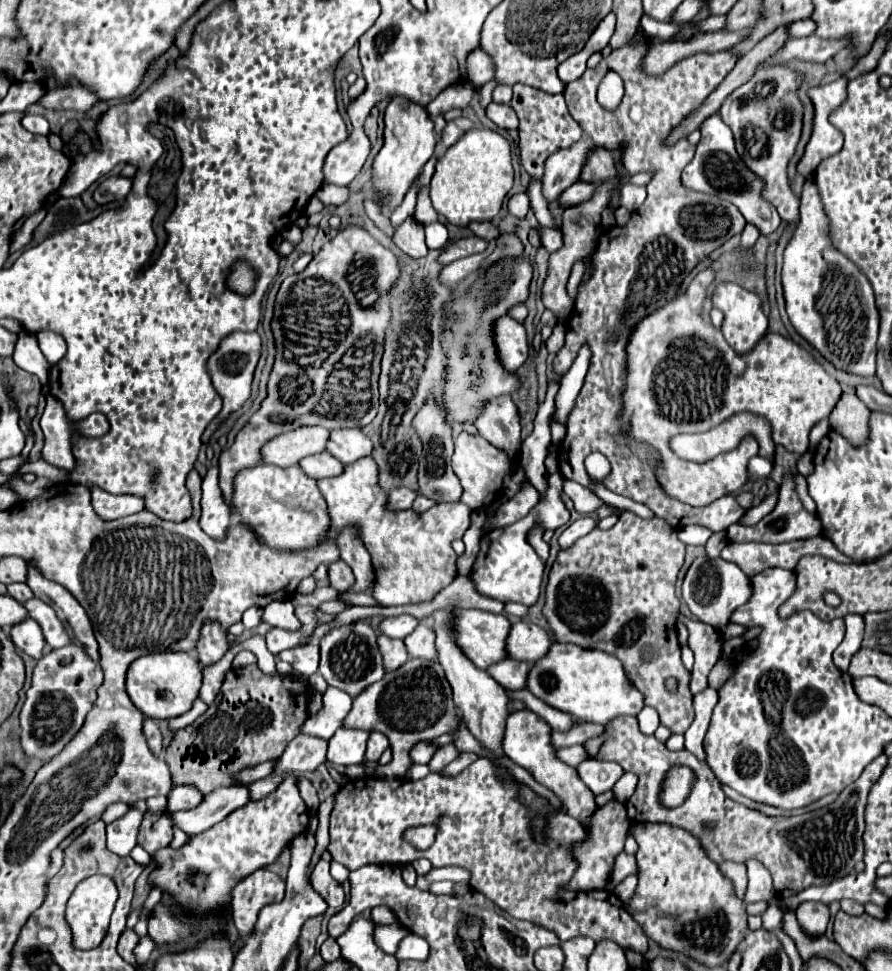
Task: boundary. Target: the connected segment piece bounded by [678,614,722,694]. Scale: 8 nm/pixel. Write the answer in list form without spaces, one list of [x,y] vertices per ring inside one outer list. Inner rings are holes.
[[[678,614],[678,622],[682,622],[688,628],[688,646],[694,652],[694,668],[692,668],[692,680],[690,680],[690,690],[692,694],[702,692],[708,686],[708,674],[712,666],[716,664],[722,648],[722,638],[718,630],[712,630],[710,626],[692,620],[684,614]]]

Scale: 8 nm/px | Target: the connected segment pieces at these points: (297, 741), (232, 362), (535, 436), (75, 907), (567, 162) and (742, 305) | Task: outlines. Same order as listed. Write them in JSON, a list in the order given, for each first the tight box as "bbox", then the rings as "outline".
[{"bbox":[272,736,326,774],"outline":[[[296,736],[276,760],[272,774],[308,774],[326,762],[326,740]]]},{"bbox":[202,332,260,460],"outline":[[[232,332],[228,334],[220,346],[216,348],[216,352],[212,352],[212,356],[206,362],[206,370],[212,378],[212,384],[216,388],[218,394],[222,394],[223,411],[218,413],[218,416],[210,422],[204,434],[202,435],[202,442],[207,444],[206,457],[211,460],[214,457],[214,451],[210,444],[210,439],[213,433],[218,429],[220,424],[227,419],[234,410],[238,410],[246,398],[250,396],[250,384],[252,384],[252,374],[256,368],[256,362],[260,358],[260,336],[256,332]]]},{"bbox":[520,380,558,494],"outline":[[[552,380],[548,384],[548,394],[546,400],[540,404],[538,416],[534,420],[534,430],[532,434],[522,442],[522,452],[520,452],[520,464],[524,472],[528,474],[528,480],[540,490],[540,494],[546,490],[546,466],[544,460],[548,456],[548,444],[550,444],[550,426],[548,420],[554,412],[554,396],[558,392],[558,382]]]},{"bbox":[66,876,118,950],"outline":[[[90,876],[76,886],[76,890],[72,892],[72,896],[66,904],[66,922],[72,930],[74,948],[92,950],[92,948],[100,946],[100,942],[104,940],[104,936],[108,932],[110,914],[114,910],[116,900],[118,900],[118,890],[116,890],[114,880],[110,880],[108,876]]]},{"bbox":[542,140,594,204],"outline":[[[578,140],[574,146],[550,154],[550,158],[544,162],[542,194],[548,204],[554,202],[554,198],[558,198],[562,190],[566,190],[578,180],[582,162],[586,160],[590,146],[594,146],[592,140]]]},{"bbox":[712,282,768,352],"outline":[[[718,282],[712,292],[712,304],[724,314],[720,330],[734,350],[746,352],[764,336],[768,318],[754,292],[734,282]]]}]

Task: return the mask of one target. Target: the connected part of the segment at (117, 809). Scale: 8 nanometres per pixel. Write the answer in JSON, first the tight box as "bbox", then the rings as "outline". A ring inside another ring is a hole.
{"bbox":[102,802,130,824],"outline":[[[122,802],[110,804],[110,806],[106,808],[106,812],[102,814],[102,820],[106,820],[106,822],[110,824],[110,822],[114,822],[116,818],[120,818],[120,816],[122,816],[122,814],[124,814],[128,808],[130,808],[130,806],[128,806],[128,804],[122,804]]]}

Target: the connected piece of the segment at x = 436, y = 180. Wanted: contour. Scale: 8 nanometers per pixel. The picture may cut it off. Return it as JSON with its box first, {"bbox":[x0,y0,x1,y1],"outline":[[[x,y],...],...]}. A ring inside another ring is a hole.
{"bbox":[430,128,514,226],"outline":[[[472,128],[438,158],[430,184],[430,198],[436,212],[450,224],[468,226],[472,220],[490,220],[500,212],[504,196],[512,188],[512,178],[514,170],[508,140],[494,130]]]}

